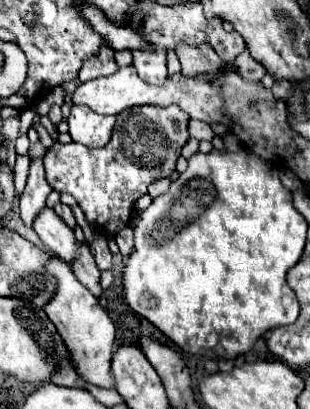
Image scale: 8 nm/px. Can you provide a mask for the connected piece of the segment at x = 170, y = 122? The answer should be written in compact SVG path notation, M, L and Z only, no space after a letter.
M145 105L139 109L125 109L117 115L113 137L105 147L91 149L75 141L69 145L55 143L43 159L47 183L61 195L73 195L83 209L85 219L97 231L113 239L123 227L129 225L135 201L147 193L149 183L159 177L169 177L175 171L181 147L189 139L187 121L187 113L177 105Z

